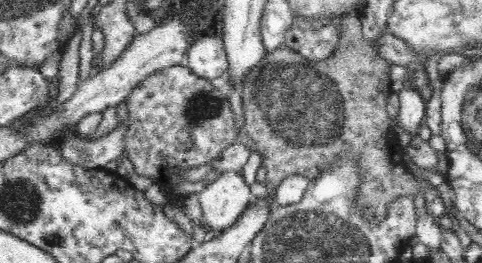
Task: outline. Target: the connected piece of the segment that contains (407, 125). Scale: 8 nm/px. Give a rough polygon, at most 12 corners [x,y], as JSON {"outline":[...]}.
{"outline":[[411,82],[397,91],[397,121],[412,138],[426,118],[425,102]]}

